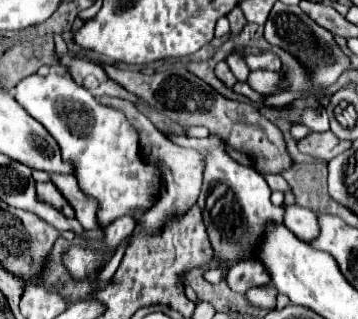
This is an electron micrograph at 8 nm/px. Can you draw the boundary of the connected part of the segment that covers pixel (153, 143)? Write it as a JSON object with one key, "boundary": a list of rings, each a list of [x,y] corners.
{"boundary":[[[101,96],[99,102],[107,104],[107,106],[115,106],[117,110],[123,110],[123,114],[127,114],[127,118],[131,118],[131,124],[135,126],[135,130],[139,132],[139,148],[143,158],[149,164],[155,164],[157,170],[161,170],[161,192],[159,192],[159,200],[157,204],[145,212],[145,216],[141,218],[145,224],[147,232],[157,232],[165,218],[177,212],[185,212],[199,196],[199,188],[201,188],[201,172],[203,172],[203,156],[195,150],[187,150],[177,146],[173,140],[169,140],[167,136],[163,136],[139,110],[135,104],[127,102],[127,100],[119,100],[119,98],[111,98],[111,96]]]}

